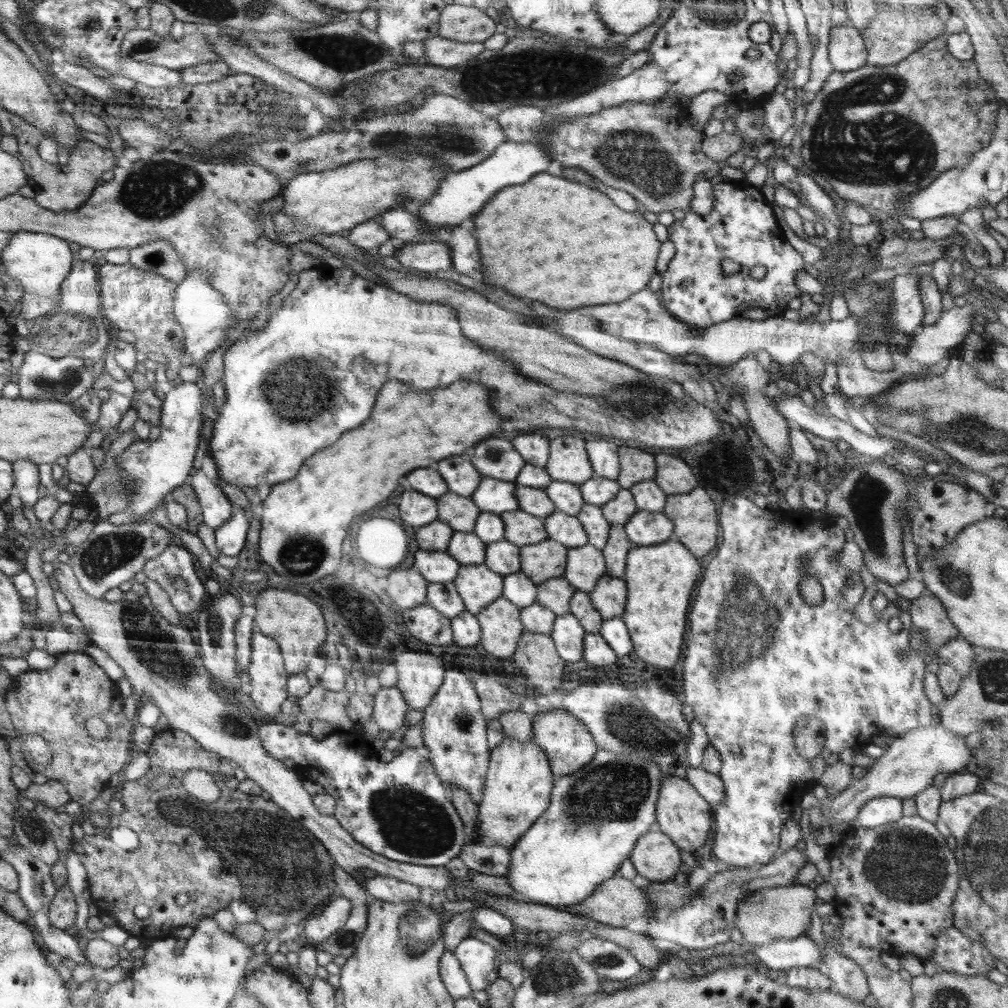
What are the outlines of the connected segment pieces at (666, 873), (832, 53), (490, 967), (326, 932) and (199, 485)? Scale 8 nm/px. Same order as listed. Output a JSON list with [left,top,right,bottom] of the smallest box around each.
[[629,828,681,883],[827,20,867,72],[453,936,500,992],[302,896,352,945],[188,470,234,528]]

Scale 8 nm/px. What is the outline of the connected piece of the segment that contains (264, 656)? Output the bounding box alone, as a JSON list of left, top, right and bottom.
[247,630,288,720]

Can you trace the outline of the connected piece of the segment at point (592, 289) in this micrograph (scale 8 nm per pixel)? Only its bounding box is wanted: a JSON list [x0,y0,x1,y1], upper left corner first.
[474,171,662,310]

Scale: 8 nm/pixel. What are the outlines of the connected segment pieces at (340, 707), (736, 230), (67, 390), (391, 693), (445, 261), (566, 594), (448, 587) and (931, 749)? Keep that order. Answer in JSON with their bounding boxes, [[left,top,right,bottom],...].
[[297,684,352,722],[661,181,805,329],[18,350,92,403],[373,687,410,734],[395,241,452,273],[536,578,576,616],[426,581,465,619],[819,721,972,828]]

